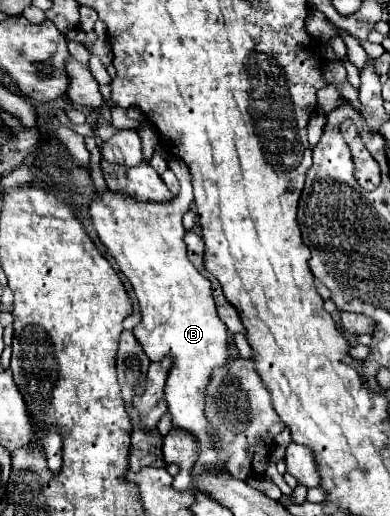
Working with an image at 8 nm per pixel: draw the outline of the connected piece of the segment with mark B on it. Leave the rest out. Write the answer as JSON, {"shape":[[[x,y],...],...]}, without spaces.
{"shape":[[[178,159],[168,161],[168,167],[174,169],[174,175],[178,177],[180,187],[182,187],[180,195],[174,201],[170,201],[168,205],[166,203],[138,203],[130,197],[122,197],[118,193],[112,193],[110,189],[106,189],[104,193],[94,195],[94,199],[88,205],[88,213],[90,213],[90,219],[94,223],[100,243],[114,257],[122,275],[130,281],[134,295],[138,297],[138,305],[140,305],[140,313],[142,313],[142,323],[134,329],[138,343],[142,345],[142,349],[150,361],[162,361],[164,357],[174,359],[174,367],[170,369],[164,393],[166,393],[166,401],[168,401],[168,413],[172,415],[172,423],[176,427],[182,427],[182,429],[188,429],[190,433],[194,433],[202,445],[200,457],[194,463],[194,473],[202,473],[204,467],[208,467],[208,465],[214,465],[216,469],[224,471],[224,465],[220,463],[218,453],[214,449],[210,449],[212,435],[208,433],[208,421],[204,417],[204,391],[206,391],[206,385],[210,383],[212,369],[224,365],[230,357],[228,329],[220,321],[220,317],[216,315],[216,307],[214,307],[214,299],[212,299],[212,291],[210,291],[210,281],[206,277],[202,277],[196,271],[196,267],[188,261],[188,251],[186,251],[186,243],[184,243],[186,229],[182,225],[182,215],[188,211],[188,205],[194,199],[188,167]]]}

